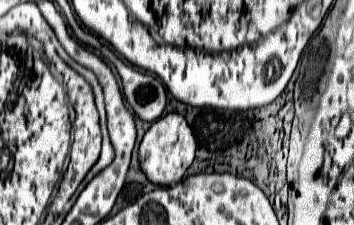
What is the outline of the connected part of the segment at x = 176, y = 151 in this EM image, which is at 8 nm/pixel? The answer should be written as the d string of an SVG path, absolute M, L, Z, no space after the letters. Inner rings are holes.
M166 114L162 118L158 118L150 130L144 134L140 146L138 146L138 160L140 160L140 168L146 174L146 178L152 184L158 186L170 186L176 184L186 170L190 168L192 160L194 160L194 152L196 152L196 138L188 126L188 122L184 120L182 114Z

